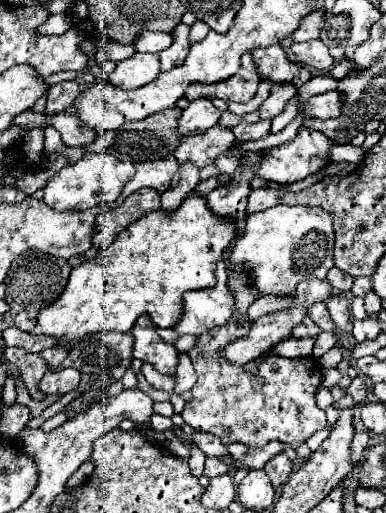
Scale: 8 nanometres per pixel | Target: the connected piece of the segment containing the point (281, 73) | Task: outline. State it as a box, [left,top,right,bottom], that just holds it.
[252,43,312,87]

